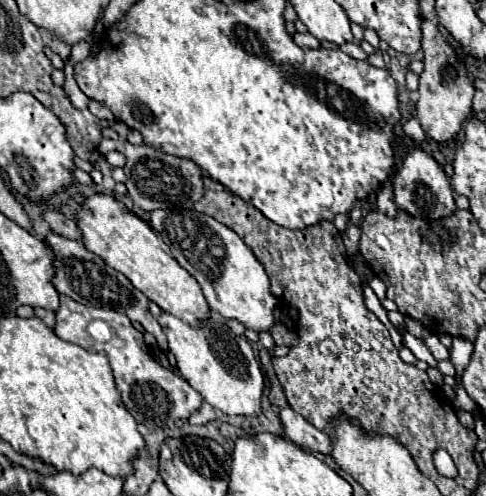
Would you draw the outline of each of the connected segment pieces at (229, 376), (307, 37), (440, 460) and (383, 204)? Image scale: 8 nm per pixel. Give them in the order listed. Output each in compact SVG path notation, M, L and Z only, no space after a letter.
M163 312L157 316L157 322L169 340L169 350L177 360L181 376L203 396L207 404L229 416L259 414L263 374L259 374L259 364L245 336L235 336L233 330L217 318L203 318L201 326L193 328L179 318Z
M295 34L293 40L301 48L311 48L311 50L319 50L321 48L321 42L313 34Z
M435 450L435 454L433 454L433 464L435 464L435 468L437 468L437 472L439 472L441 476L445 476L445 478L455 478L457 468L455 468L451 456L447 454L447 450Z
M385 184L383 188L379 188L377 192L377 208L387 214L387 216L395 216L397 212L397 206L395 206L395 200L393 200L393 190L389 184Z

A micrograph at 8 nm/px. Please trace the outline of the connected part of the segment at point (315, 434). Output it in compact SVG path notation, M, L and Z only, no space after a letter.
M287 408L279 410L279 420L283 424L283 432L289 440L293 440L295 444L309 448L313 452L321 452L321 454L331 454L331 440L325 432L317 430L313 424L309 424L299 412Z

